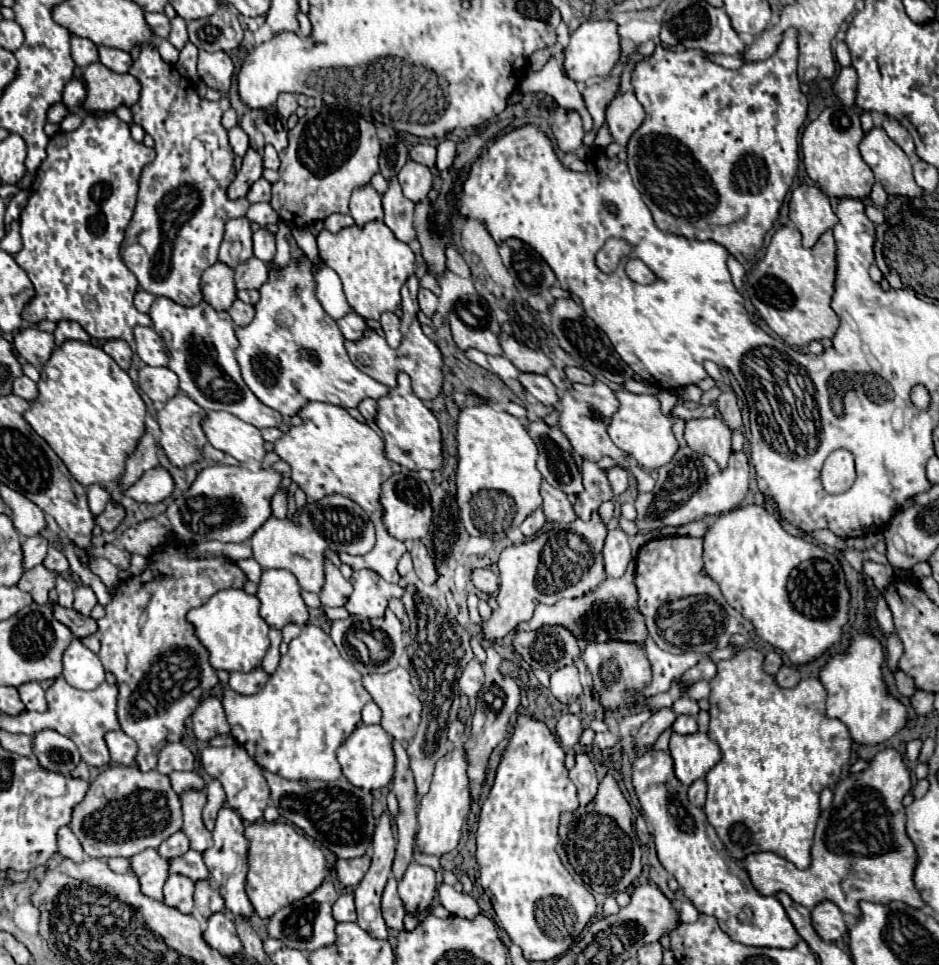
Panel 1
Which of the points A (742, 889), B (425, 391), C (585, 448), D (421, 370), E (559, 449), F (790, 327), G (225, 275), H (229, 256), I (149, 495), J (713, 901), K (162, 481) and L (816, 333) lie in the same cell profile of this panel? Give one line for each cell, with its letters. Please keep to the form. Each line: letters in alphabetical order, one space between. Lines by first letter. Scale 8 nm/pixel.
A J
B D
C
E
F L
G
H
I K

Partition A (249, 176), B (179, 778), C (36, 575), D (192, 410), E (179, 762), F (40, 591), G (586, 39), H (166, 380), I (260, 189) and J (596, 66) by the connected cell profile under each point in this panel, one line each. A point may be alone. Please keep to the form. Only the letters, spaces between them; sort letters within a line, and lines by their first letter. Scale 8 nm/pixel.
A
B
C F
D
E
G J
H
I

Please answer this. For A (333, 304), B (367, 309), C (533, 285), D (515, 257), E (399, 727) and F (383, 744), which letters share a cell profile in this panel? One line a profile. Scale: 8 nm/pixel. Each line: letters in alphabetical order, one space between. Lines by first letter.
A
B
C D
E
F

